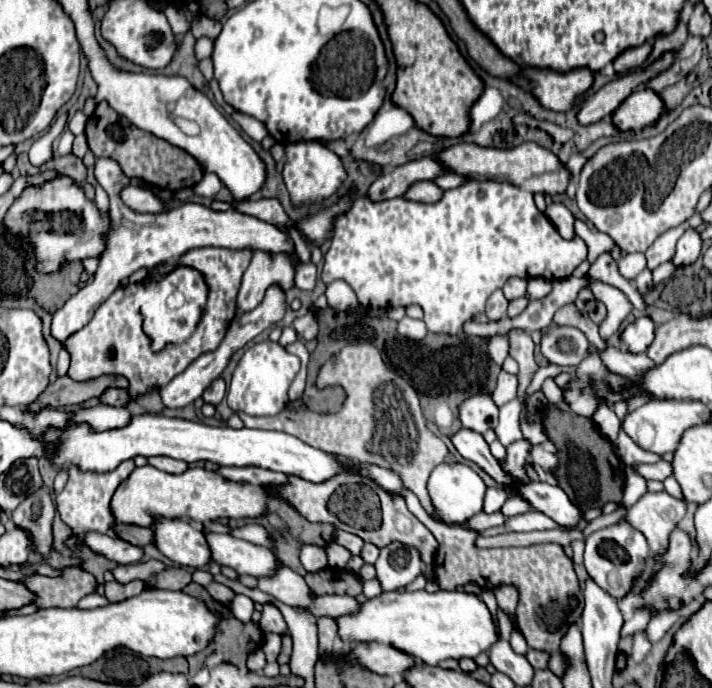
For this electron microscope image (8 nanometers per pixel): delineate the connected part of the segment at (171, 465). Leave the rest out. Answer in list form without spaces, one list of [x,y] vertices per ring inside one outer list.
[[[151,456],[151,458],[147,458],[147,462],[155,468],[159,468],[159,470],[165,470],[165,472],[171,472],[171,474],[181,474],[189,466],[183,460],[173,460],[169,456]]]

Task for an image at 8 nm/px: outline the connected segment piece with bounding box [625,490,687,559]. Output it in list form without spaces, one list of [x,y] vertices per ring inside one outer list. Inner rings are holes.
[[[665,490],[643,494],[627,512],[625,520],[649,542],[653,559],[666,552],[667,536],[687,512],[687,502]]]

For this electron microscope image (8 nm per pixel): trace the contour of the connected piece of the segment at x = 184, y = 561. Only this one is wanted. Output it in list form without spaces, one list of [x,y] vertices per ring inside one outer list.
[[[157,520],[151,526],[155,546],[179,566],[205,566],[211,556],[199,528],[189,520]]]

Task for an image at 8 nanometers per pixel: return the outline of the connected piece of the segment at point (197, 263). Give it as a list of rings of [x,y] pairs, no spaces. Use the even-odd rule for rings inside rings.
[[[193,248],[185,252],[177,262],[173,264],[159,264],[151,270],[149,278],[137,284],[119,286],[93,314],[91,322],[81,328],[81,332],[75,332],[69,336],[67,350],[71,354],[71,366],[69,376],[73,380],[89,380],[103,374],[123,374],[129,380],[129,392],[131,396],[143,394],[151,390],[153,386],[165,386],[169,380],[173,380],[177,374],[181,374],[193,360],[197,360],[203,352],[215,350],[221,340],[225,338],[225,332],[231,324],[231,320],[237,316],[237,292],[241,284],[241,276],[245,268],[249,266],[253,252],[249,248],[243,250],[229,250],[229,248]],[[189,266],[201,272],[205,278],[205,284],[209,288],[207,304],[201,308],[201,320],[193,332],[193,336],[181,344],[167,344],[163,350],[155,352],[151,348],[149,336],[143,334],[141,328],[141,300],[143,294],[157,282],[161,276],[167,276],[169,272]]]

